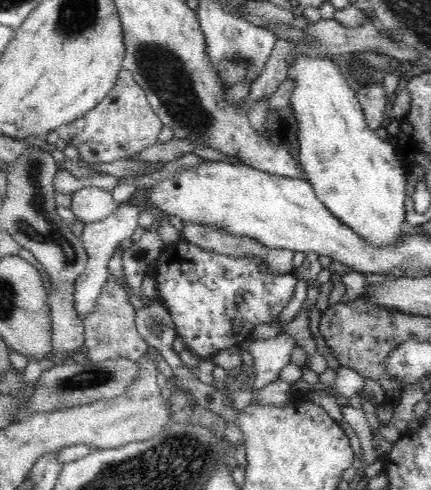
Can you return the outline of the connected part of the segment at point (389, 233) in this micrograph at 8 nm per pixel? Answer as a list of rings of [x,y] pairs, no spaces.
[[[298,55],[288,67],[287,78],[293,82],[289,106],[295,114],[299,146],[298,164],[304,178],[310,181],[318,198],[336,218],[364,237],[374,247],[391,245],[409,229],[405,222],[406,168],[397,156],[396,148],[378,137],[368,127],[368,121],[358,103],[356,91],[348,85],[344,71],[330,58]]]

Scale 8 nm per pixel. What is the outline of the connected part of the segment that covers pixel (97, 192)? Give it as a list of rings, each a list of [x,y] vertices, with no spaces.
[[[87,186],[71,194],[70,209],[84,223],[100,222],[117,209],[112,191]]]

